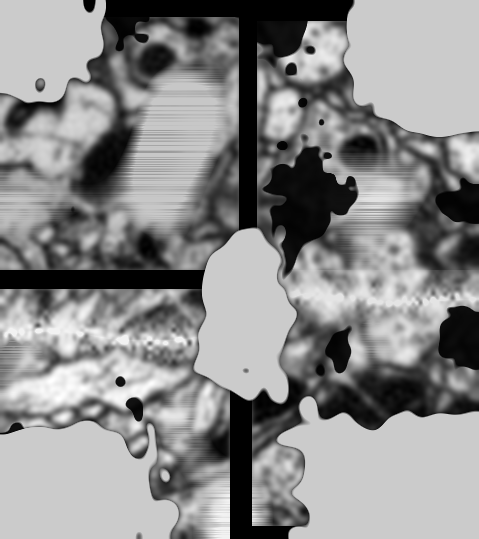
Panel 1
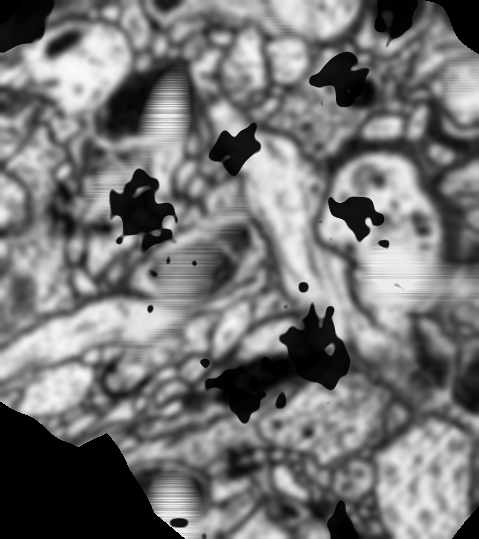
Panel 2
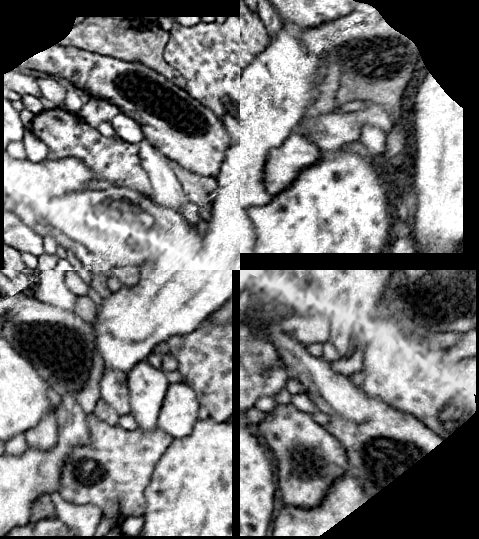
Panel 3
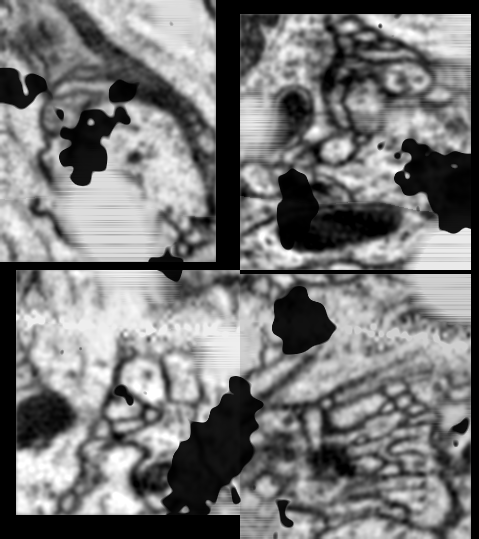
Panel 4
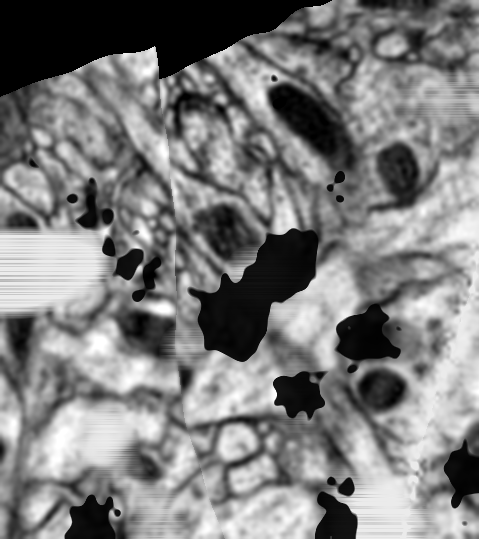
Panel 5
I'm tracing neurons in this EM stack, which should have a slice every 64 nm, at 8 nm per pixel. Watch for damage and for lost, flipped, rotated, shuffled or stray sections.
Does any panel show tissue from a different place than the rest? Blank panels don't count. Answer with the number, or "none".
none

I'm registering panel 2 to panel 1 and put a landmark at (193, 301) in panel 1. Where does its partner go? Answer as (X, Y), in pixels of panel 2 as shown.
(229, 237)

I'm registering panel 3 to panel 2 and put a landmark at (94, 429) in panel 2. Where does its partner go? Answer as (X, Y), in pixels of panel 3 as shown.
(27, 73)

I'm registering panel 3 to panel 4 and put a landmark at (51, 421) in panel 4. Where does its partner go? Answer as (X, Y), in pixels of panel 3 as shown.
(64, 356)

